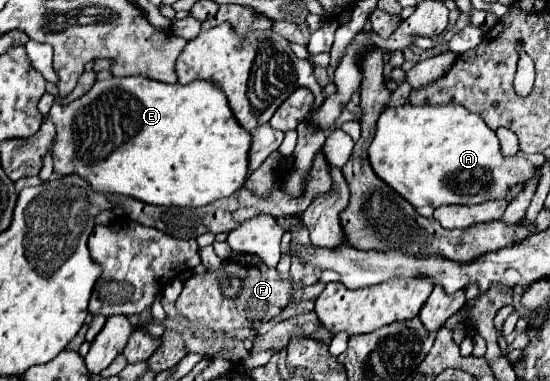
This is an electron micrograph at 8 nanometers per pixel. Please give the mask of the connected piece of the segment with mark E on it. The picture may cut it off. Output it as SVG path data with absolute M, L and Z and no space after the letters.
M128 76L128 78L110 78L110 80L102 80L96 82L82 98L74 100L72 104L54 104L50 108L50 112L46 114L46 118L52 118L58 138L60 140L70 140L72 142L56 142L54 146L54 172L58 176L64 174L78 174L82 178L86 178L92 186L92 190L96 192L116 192L116 194L124 194L124 196L132 196L140 202L146 204L154 204L154 206L178 206L178 208L198 208L198 206L206 206L210 202L216 202L220 198L232 196L236 190L240 190L248 178L248 166L250 166L250 144L252 144L252 136L250 132L246 132L240 122L236 122L228 100L224 98L222 90L212 84L212 82L204 82L204 80L196 80L190 84L164 84L158 80L150 80L150 78L142 78L142 76Z

